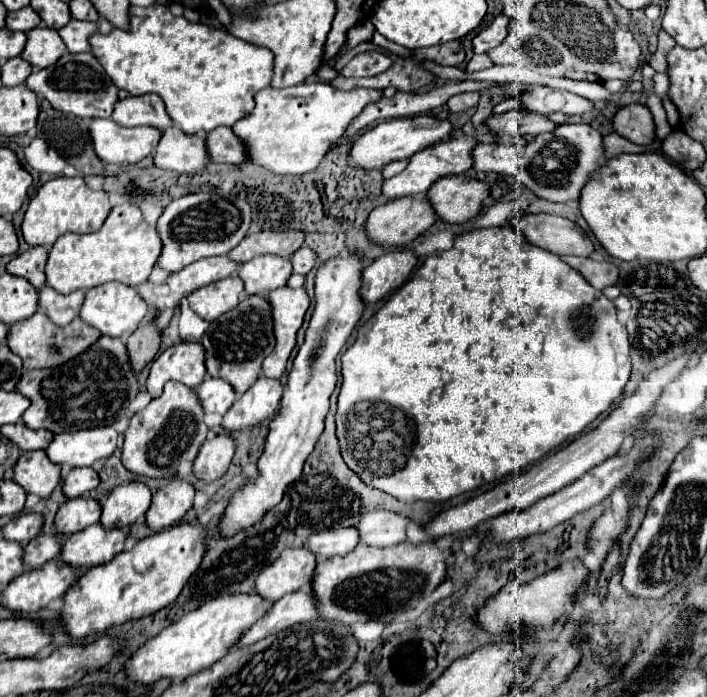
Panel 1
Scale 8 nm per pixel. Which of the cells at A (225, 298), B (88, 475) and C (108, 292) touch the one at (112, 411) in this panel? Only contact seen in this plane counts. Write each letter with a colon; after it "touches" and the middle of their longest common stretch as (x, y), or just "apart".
A: apart
B: apart
C: touches (112, 335)

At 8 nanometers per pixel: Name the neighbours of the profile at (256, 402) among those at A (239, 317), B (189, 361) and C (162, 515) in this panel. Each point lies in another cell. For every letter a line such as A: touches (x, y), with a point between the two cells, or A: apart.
A: touches (250, 385)
B: apart
C: apart

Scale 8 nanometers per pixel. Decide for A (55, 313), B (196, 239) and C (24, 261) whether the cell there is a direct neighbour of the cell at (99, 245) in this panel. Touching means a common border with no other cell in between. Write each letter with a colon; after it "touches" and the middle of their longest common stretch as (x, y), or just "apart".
A: touches (64, 293)
B: touches (161, 243)
C: touches (45, 266)

